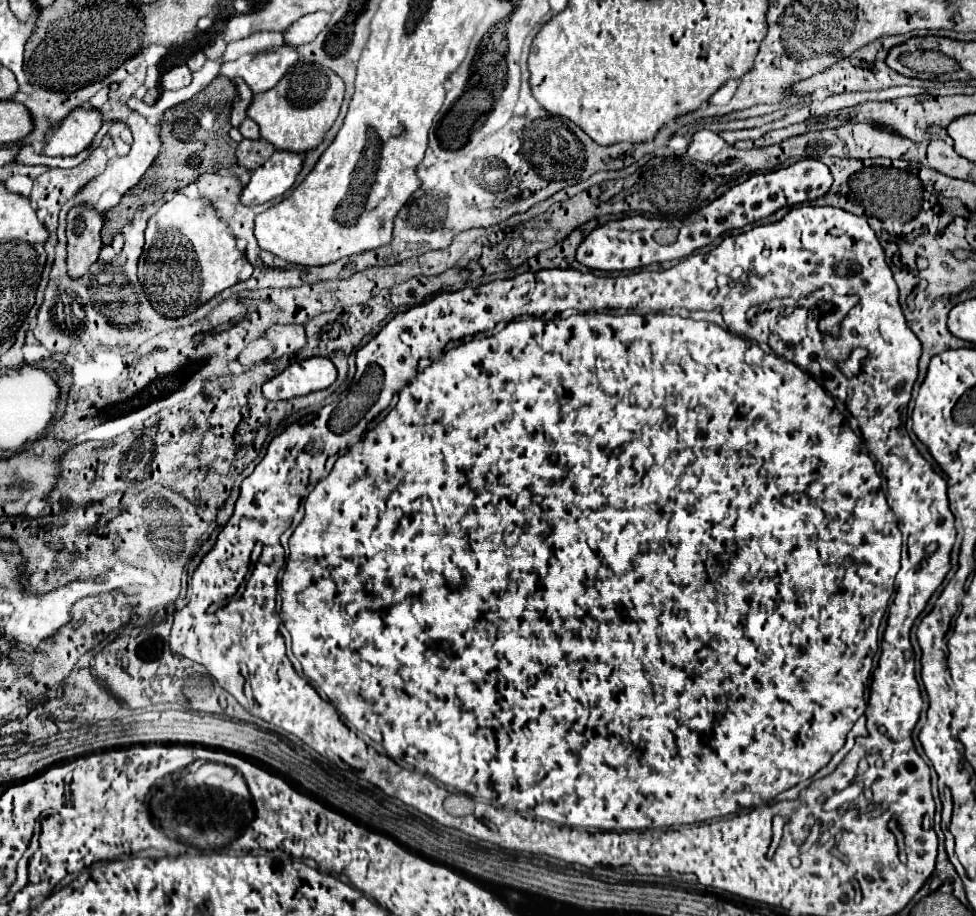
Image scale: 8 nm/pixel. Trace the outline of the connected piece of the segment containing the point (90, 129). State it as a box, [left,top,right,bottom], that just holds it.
[39,106,103,156]

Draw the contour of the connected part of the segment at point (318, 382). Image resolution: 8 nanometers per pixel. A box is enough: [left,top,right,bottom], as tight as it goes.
[261,358,337,402]

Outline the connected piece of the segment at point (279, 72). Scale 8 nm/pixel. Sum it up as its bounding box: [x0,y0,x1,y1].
[219,46,297,94]

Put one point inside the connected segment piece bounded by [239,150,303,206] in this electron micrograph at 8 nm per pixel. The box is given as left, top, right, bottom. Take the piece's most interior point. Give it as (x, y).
(277, 175)

